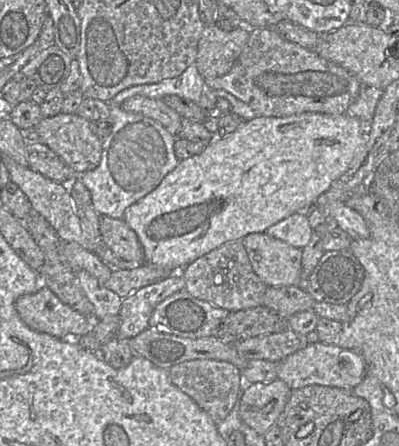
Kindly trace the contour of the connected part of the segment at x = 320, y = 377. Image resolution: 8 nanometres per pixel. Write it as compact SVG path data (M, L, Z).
M321 341L308 343L300 349L278 362L277 378L285 382L291 390L300 389L309 385L330 386L352 390L360 384L365 376L365 361L362 356L352 350L341 348L335 344Z

